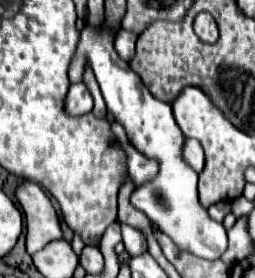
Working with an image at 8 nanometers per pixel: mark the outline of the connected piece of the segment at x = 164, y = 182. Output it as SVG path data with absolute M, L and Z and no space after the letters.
M106 25L80 33L80 41L68 69L70 83L78 83L82 79L82 61L90 63L106 101L108 113L124 127L130 145L138 149L144 157L158 161L158 177L134 189L130 197L132 205L140 209L158 229L162 229L162 233L166 233L178 245L178 249L208 261L220 259L228 247L226 229L222 223L210 219L208 211L200 205L198 173L182 159L182 147L186 137L174 121L172 107L152 97L140 77L130 69L130 65L118 57L118 53L114 51L114 35Z

